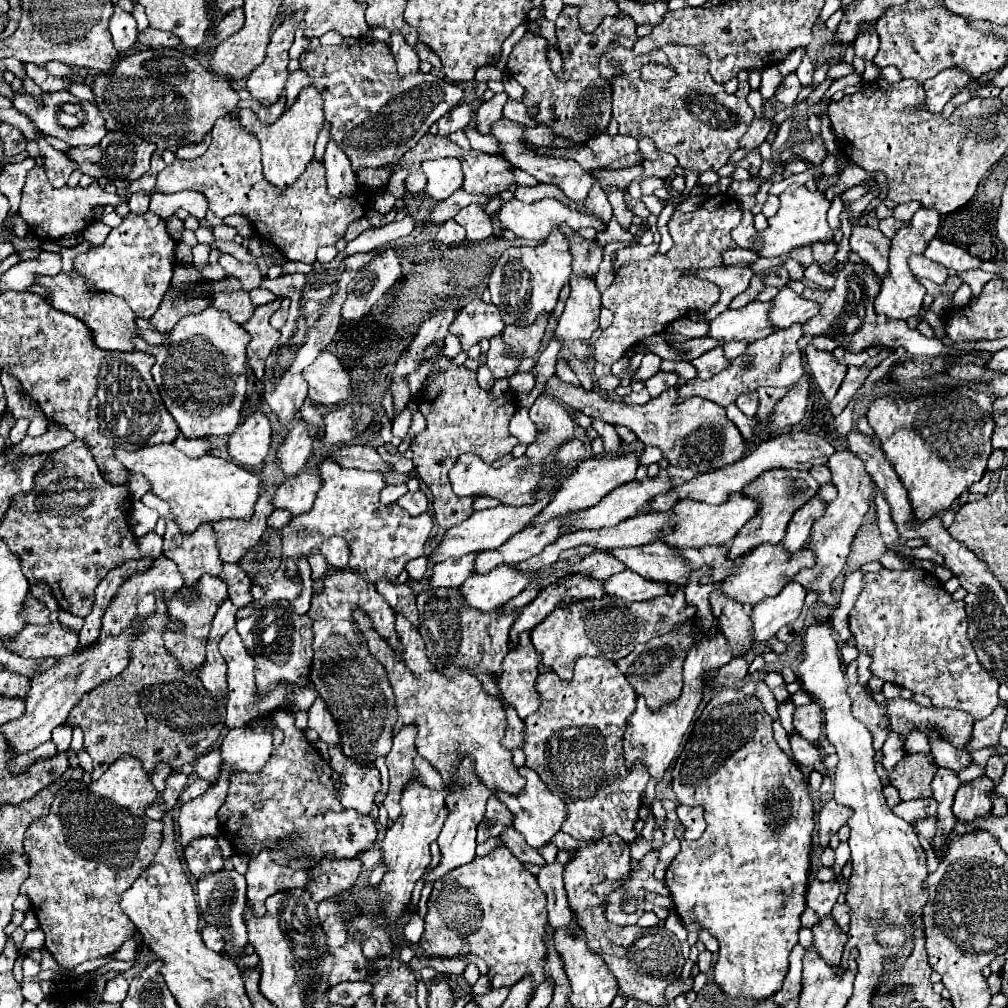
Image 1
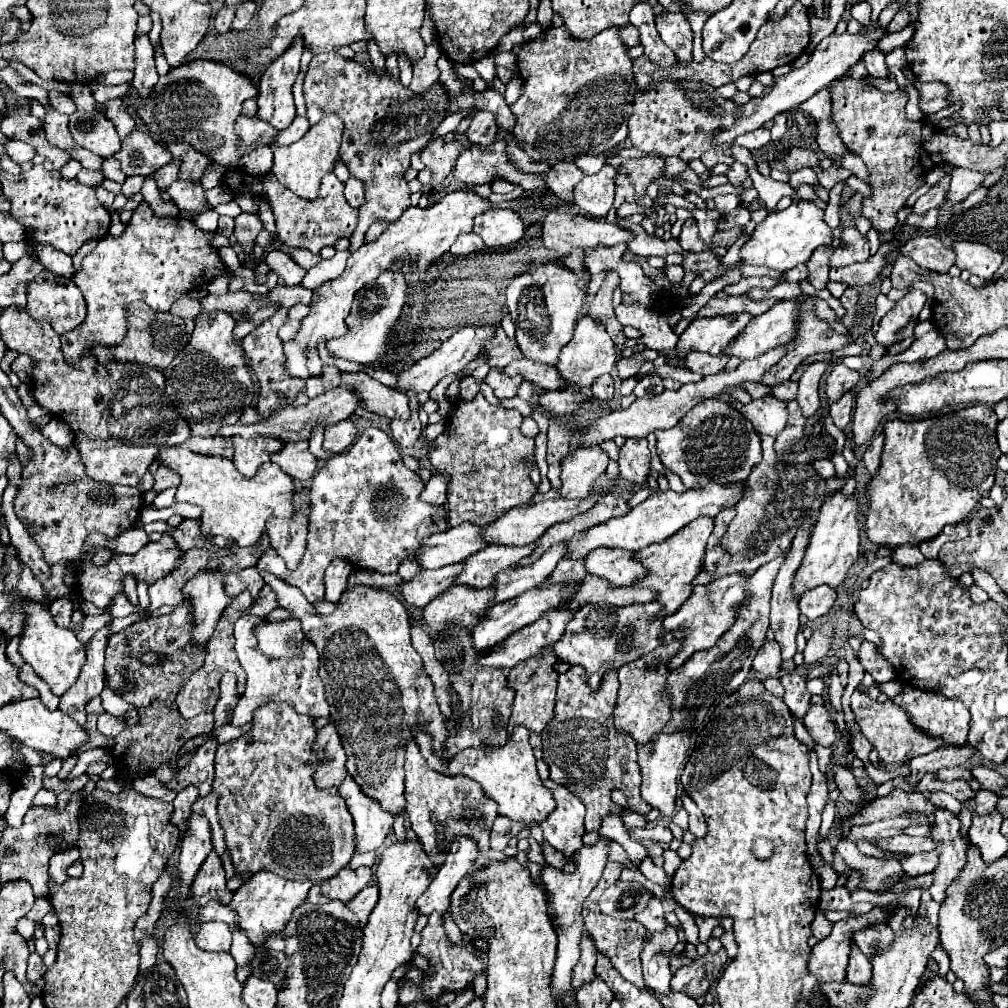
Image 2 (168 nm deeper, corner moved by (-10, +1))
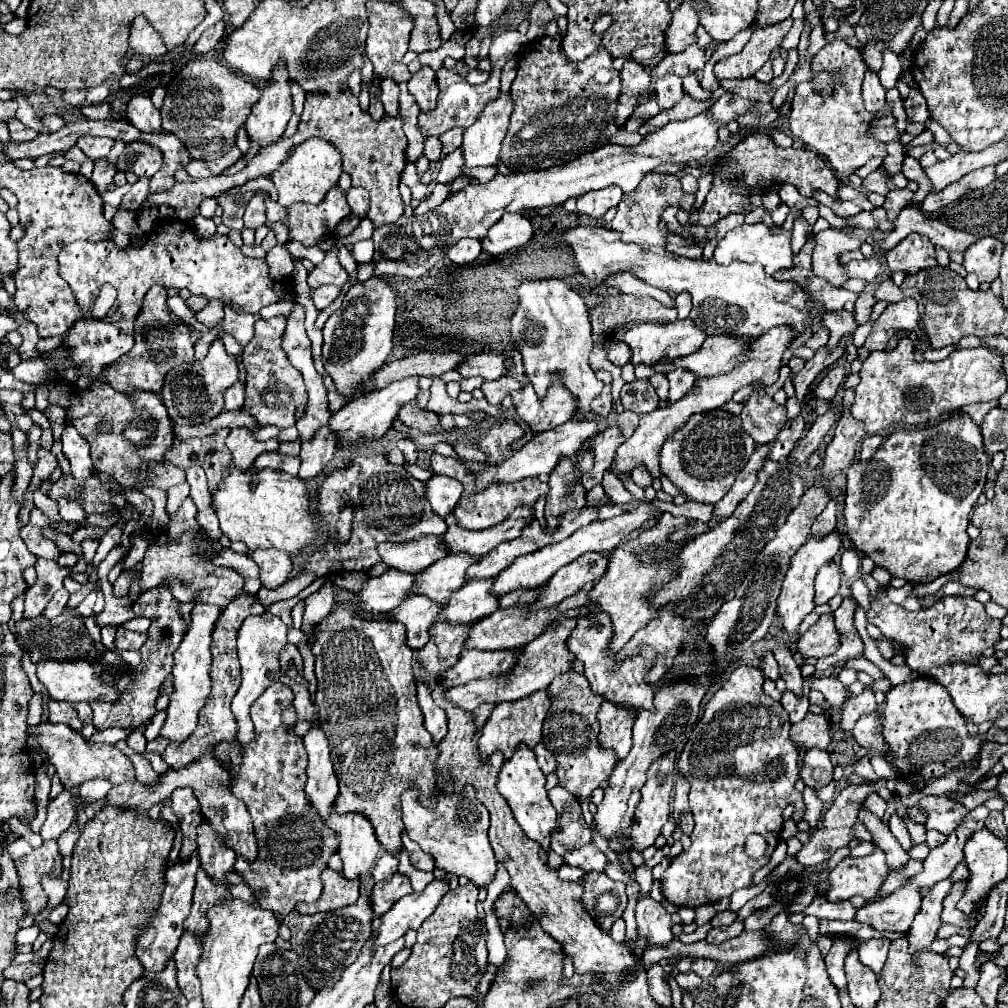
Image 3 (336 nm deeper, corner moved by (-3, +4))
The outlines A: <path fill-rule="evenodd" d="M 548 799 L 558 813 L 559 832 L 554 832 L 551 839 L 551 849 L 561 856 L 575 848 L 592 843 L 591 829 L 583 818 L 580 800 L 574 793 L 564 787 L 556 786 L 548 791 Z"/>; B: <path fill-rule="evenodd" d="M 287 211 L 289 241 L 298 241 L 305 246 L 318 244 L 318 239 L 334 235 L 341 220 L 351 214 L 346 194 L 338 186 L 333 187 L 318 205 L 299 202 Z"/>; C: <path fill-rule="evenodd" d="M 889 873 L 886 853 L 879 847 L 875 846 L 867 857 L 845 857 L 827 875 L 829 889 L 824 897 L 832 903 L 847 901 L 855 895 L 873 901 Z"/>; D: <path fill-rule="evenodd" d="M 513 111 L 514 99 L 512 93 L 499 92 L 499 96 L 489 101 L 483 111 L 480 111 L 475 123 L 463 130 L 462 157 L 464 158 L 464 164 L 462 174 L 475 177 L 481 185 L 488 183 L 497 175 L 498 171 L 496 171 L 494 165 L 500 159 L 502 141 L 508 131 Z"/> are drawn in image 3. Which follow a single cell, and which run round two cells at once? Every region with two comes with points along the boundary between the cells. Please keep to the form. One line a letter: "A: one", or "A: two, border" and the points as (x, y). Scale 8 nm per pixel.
A: one
B: one
C: one
D: two, border (463, 164), (469, 167), (489, 166), (491, 164), (493, 166)

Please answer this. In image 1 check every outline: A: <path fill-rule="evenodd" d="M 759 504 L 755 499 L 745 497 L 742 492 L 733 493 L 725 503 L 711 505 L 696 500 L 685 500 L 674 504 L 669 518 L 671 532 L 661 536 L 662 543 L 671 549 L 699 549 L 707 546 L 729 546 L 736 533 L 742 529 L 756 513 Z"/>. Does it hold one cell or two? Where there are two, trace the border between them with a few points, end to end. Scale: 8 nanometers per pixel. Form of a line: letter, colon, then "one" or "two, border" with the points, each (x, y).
A: one

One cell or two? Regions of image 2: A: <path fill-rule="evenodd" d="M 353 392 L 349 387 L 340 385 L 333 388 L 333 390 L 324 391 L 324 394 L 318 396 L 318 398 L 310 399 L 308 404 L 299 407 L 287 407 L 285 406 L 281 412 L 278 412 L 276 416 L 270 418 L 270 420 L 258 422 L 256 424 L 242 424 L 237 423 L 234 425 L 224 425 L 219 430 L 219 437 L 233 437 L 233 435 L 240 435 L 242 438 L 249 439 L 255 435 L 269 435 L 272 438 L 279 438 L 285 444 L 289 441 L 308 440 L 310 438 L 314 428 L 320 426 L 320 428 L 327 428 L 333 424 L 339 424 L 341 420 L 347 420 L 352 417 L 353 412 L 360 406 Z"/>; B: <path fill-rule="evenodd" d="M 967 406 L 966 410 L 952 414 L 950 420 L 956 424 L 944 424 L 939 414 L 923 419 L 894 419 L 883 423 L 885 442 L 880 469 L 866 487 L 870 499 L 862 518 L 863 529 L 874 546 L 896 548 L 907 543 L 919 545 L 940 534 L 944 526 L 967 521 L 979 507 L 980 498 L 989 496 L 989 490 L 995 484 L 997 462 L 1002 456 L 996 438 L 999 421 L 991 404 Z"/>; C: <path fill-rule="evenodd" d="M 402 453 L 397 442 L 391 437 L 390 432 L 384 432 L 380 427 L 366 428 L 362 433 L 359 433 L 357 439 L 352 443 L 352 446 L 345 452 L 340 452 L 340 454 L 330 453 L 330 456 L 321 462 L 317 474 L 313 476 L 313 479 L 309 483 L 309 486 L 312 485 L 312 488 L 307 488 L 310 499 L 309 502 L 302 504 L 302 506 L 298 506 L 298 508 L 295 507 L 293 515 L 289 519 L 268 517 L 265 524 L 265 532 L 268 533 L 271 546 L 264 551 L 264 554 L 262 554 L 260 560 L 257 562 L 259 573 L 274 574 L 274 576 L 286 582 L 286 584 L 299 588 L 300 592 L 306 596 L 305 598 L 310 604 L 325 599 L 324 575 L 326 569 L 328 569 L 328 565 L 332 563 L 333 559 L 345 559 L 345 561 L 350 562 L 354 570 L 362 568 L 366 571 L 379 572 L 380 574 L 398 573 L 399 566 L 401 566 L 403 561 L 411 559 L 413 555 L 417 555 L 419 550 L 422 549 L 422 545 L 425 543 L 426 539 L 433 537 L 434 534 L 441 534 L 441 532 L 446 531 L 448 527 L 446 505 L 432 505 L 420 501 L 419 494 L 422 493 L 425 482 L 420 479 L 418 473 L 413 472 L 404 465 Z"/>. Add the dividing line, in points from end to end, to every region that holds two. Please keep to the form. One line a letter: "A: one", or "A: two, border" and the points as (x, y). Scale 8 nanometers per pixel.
A: one
B: one
C: two, border (310, 502), (305, 548), (297, 566), (294, 569), (290, 569), (271, 545)

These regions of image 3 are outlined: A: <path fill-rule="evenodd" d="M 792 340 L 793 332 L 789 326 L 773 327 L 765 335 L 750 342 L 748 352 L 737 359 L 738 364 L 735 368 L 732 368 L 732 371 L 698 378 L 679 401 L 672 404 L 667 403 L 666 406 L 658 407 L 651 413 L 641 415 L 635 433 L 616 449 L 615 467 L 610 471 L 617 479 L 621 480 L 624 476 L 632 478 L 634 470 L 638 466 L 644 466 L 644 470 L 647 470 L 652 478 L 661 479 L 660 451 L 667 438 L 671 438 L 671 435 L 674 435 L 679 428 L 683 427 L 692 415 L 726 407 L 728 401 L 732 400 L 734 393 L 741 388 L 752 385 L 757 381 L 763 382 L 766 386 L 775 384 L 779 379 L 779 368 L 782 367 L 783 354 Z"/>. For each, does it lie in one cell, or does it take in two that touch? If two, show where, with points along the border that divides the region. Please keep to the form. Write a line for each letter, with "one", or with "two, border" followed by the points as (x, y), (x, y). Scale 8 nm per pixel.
A: one

